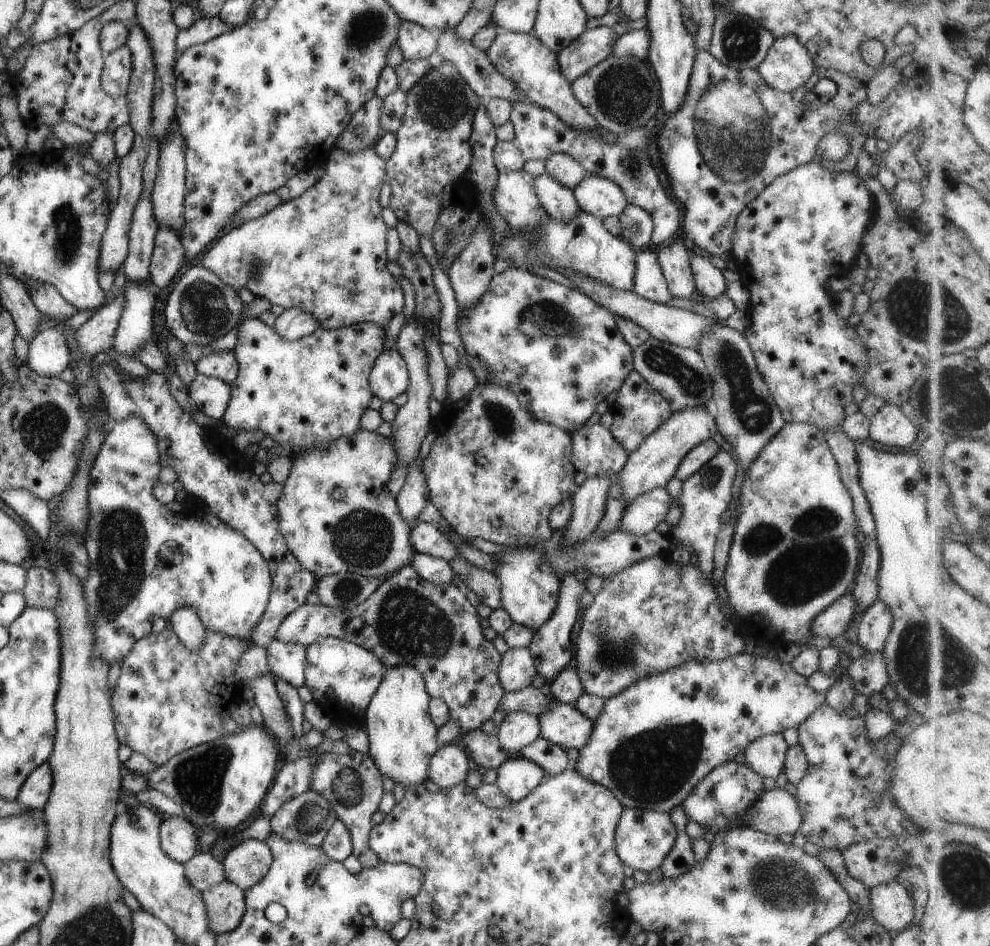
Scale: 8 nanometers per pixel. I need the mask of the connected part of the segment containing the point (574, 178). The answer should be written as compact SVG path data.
M553 153L544 160L544 171L551 179L567 188L575 188L583 177L585 170L573 158L565 153Z

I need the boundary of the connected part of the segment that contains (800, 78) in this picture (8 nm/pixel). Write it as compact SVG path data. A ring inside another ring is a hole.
M787 35L773 41L756 70L767 86L789 94L813 74L814 68L805 46Z

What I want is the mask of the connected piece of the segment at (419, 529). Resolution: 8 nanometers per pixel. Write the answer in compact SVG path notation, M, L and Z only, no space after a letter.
M418 521L409 531L413 551L429 556L443 558L449 563L459 552L457 544L447 538L447 532L434 522Z

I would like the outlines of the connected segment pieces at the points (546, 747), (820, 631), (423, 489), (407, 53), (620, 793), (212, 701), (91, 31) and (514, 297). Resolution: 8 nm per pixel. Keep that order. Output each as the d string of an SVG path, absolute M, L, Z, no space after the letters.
M537 737L537 740L533 740L527 746L523 746L515 755L531 760L531 762L541 767L541 770L549 777L561 774L563 770L570 767L566 750L547 742L541 737Z
M850 594L841 595L813 618L813 622L809 626L811 636L829 638L829 640L839 637L841 632L849 626L847 622L851 622L855 608L857 608L857 602L851 600Z
M412 464L408 468L407 478L401 490L394 496L397 510L405 522L411 522L421 512L428 498L427 482L422 466Z
M402 21L397 30L397 46L404 60L428 59L436 47L437 34L412 22Z
M739 652L723 660L693 658L675 670L635 680L619 694L605 699L602 712L593 721L589 740L579 748L572 768L583 780L610 790L623 808L669 813L715 766L731 761L759 736L797 728L824 700L825 693L811 690L807 678L777 657Z
M169 627L158 634L149 632L142 636L121 661L120 674L110 698L118 743L129 746L132 752L142 754L158 767L188 748L223 736L225 732L221 728L221 720L229 717L233 708L243 701L239 698L242 686L233 678L233 670L239 656L249 647L243 638L211 630L206 630L205 640L195 652L187 650Z
M95 17L71 33L61 34L55 40L39 42L31 47L13 84L17 112L28 128L68 122L97 134L113 132L129 122L129 104L125 96L107 96L100 85L100 70L105 53L97 40L102 23Z
M508 267L496 273L477 304L461 312L463 316L456 316L455 326L467 356L477 358L487 366L484 384L511 390L526 413L566 432L588 422L595 414L595 406L607 394L619 390L627 374L633 370L631 348L618 331L617 320L606 308L597 306L577 289L521 268Z

